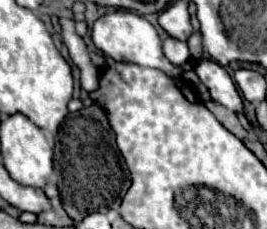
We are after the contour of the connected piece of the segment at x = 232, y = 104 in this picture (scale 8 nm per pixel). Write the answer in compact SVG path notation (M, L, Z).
M203 58L195 64L195 72L215 102L223 104L225 108L229 108L235 114L245 114L243 98L239 96L239 90L235 86L231 74L221 64L217 64L211 58Z

